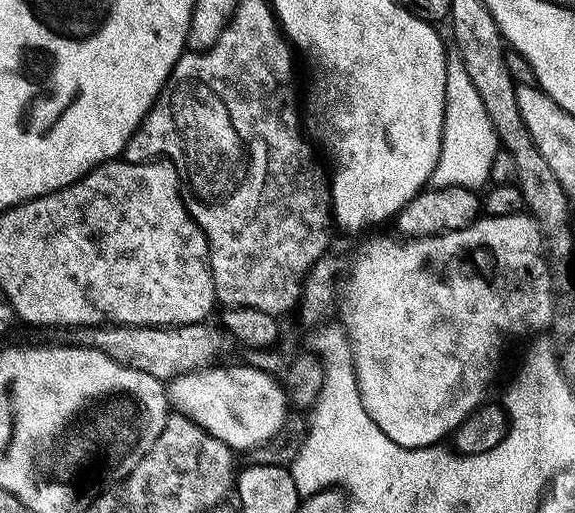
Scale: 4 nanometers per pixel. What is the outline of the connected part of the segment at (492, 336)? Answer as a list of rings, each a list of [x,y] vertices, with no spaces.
[[[522,212],[511,216],[490,218],[482,216],[462,230],[446,230],[443,234],[430,234],[427,238],[405,238],[392,242],[389,238],[381,238],[373,242],[357,258],[353,266],[353,275],[349,283],[343,286],[343,297],[339,302],[340,321],[345,327],[345,335],[349,337],[349,347],[353,353],[353,375],[359,384],[359,396],[363,400],[363,408],[375,424],[395,444],[403,448],[418,450],[420,446],[432,446],[448,439],[454,430],[473,410],[486,401],[485,393],[489,385],[497,378],[497,361],[501,358],[501,349],[512,338],[525,334],[528,330],[541,330],[553,320],[553,300],[555,287],[551,273],[551,258],[547,253],[547,243],[537,222],[528,213]]]

